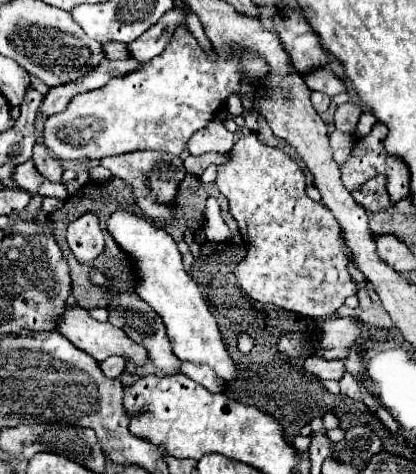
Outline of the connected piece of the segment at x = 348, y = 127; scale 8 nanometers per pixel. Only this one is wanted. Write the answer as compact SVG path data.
M344 103L344 105L338 105L336 109L336 115L334 115L334 125L336 129L340 129L342 133L354 133L356 129L356 123L360 119L360 113L362 113L362 107L356 105L356 103Z

